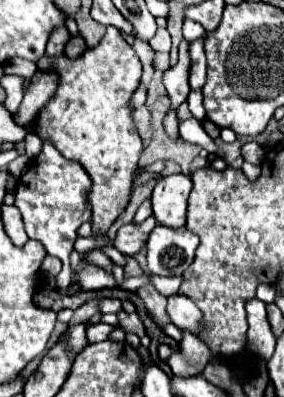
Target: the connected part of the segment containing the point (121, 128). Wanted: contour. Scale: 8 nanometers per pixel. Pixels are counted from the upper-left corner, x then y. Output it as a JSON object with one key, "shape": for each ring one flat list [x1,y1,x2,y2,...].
{"shape":[[108,27,102,41,86,49,82,57,58,57,54,63,60,73,56,97,38,113,36,133,50,139,54,147,72,161,78,161,92,177,90,205,94,235,104,235,130,201,132,179,136,173,142,141,132,123,128,101,142,77,142,63,134,49,124,41,120,29]]}

